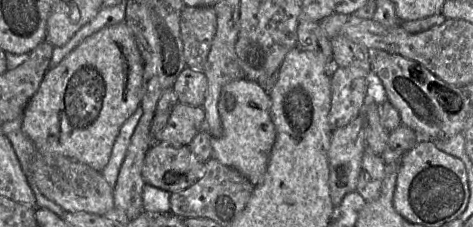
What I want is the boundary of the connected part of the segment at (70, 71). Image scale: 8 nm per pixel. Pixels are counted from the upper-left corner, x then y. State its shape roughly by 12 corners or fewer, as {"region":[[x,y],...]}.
{"region":[[126,23],[51,67],[21,115],[39,153],[101,172],[140,107]]}

